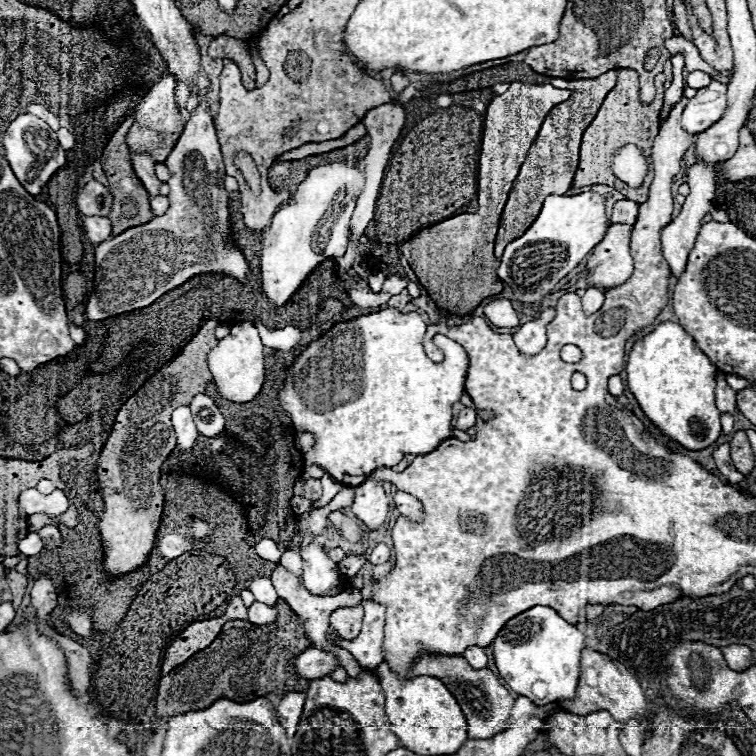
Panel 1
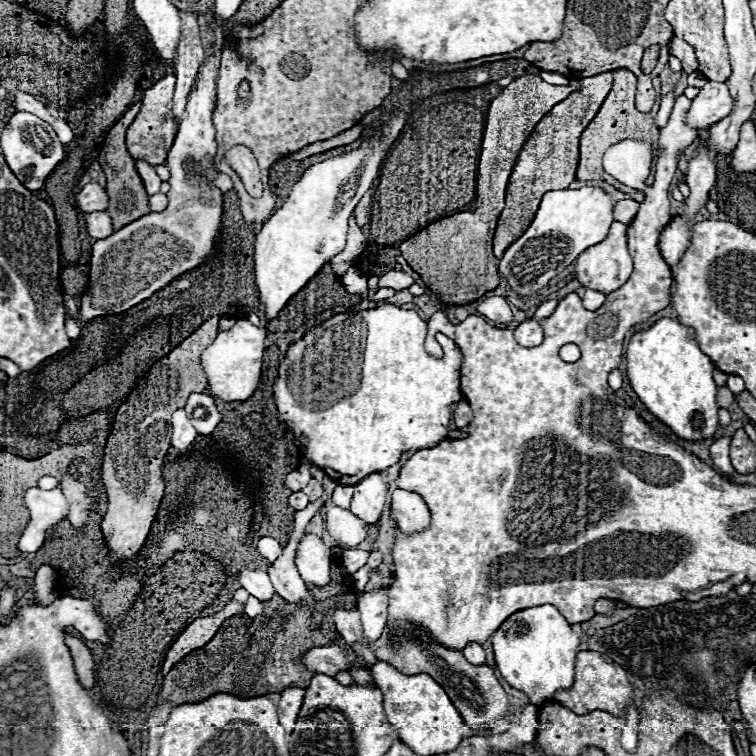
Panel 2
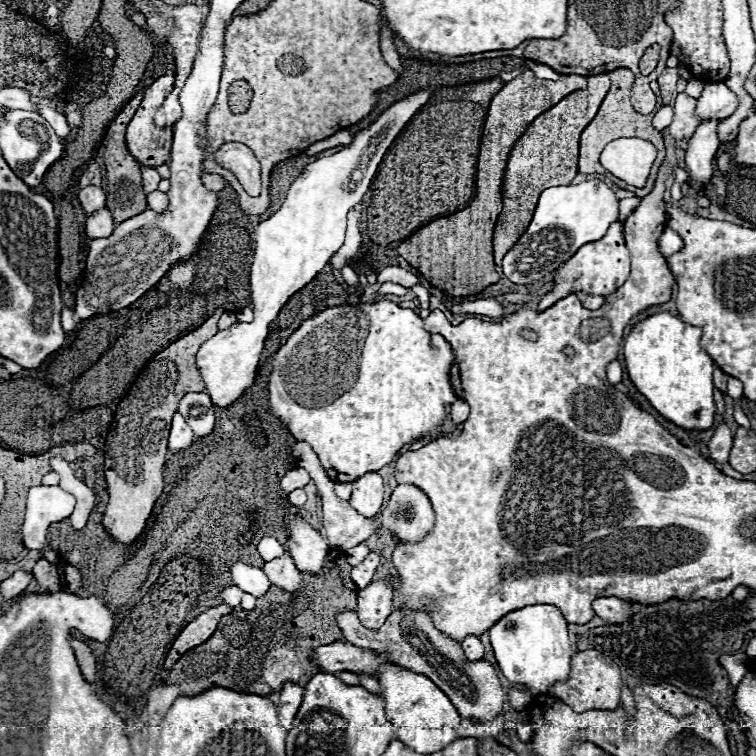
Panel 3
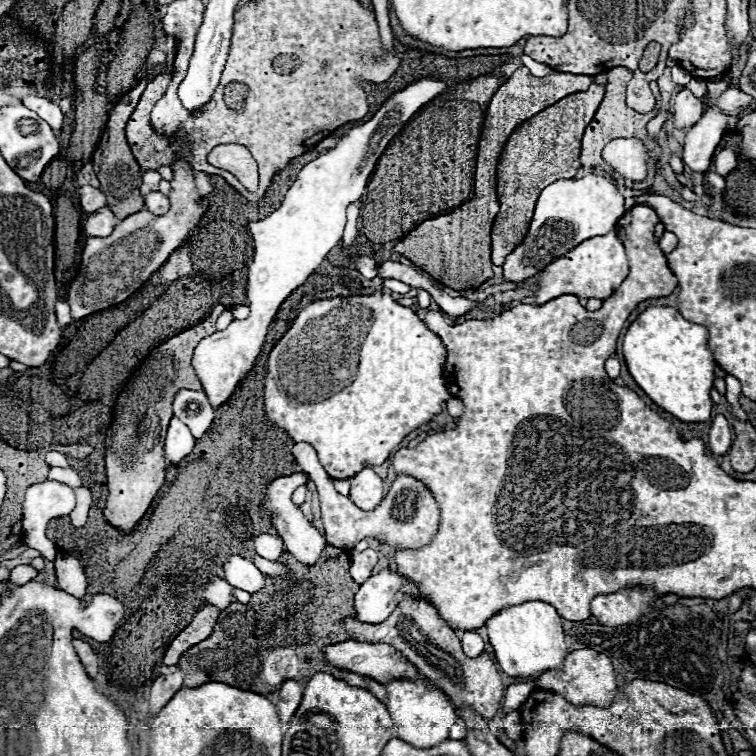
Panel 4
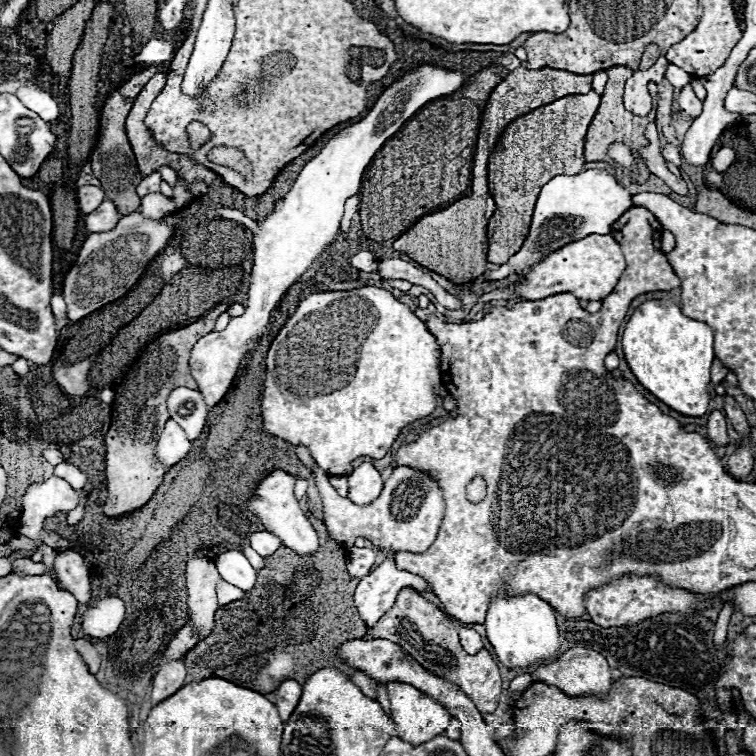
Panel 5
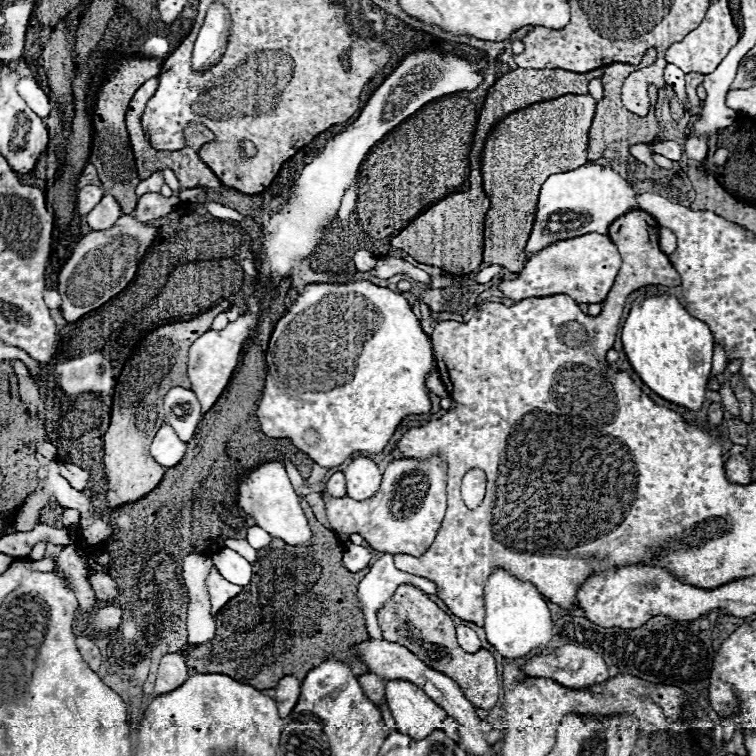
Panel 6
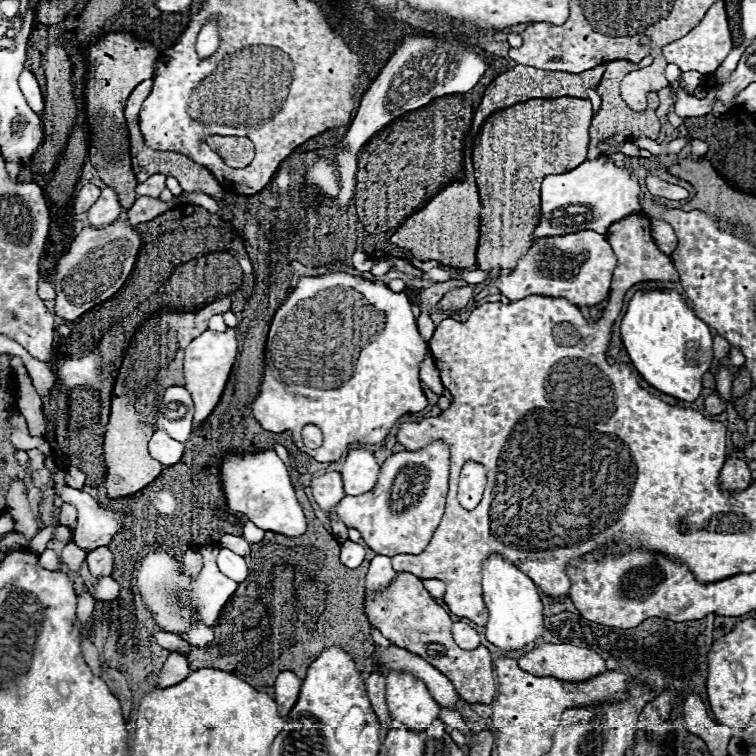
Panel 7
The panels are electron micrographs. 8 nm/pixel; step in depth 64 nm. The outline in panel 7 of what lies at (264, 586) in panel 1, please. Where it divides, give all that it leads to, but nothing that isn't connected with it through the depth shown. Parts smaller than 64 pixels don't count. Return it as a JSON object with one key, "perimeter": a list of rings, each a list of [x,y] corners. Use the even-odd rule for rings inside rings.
{"perimeter":[[[222,548],[216,562],[218,562],[220,572],[226,574],[228,578],[236,580],[236,582],[242,582],[242,580],[248,576],[248,566],[246,566],[244,558],[242,558],[240,554],[234,554],[232,550]]]}

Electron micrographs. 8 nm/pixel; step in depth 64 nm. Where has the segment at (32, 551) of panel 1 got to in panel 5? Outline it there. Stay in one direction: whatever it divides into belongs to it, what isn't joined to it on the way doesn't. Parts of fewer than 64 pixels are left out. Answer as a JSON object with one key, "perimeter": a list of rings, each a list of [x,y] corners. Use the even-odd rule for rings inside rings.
{"perimeter":[[[50,476],[40,484],[32,484],[22,498],[18,534],[28,538],[38,538],[44,518],[53,516],[57,512],[74,510],[80,502],[82,498],[78,496],[78,492],[58,476]]]}

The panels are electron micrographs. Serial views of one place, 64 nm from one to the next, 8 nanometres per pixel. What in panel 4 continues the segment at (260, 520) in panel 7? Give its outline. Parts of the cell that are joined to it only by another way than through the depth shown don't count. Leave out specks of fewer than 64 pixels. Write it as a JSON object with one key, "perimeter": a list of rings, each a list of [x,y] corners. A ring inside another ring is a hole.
{"perimeter":[[[292,474],[292,476],[278,476],[272,484],[268,484],[266,492],[264,492],[264,510],[270,512],[270,520],[272,520],[272,526],[278,530],[280,538],[284,540],[286,544],[286,550],[290,554],[294,554],[302,564],[310,566],[314,564],[324,546],[326,546],[326,540],[322,538],[322,534],[304,518],[304,514],[298,510],[298,506],[292,502],[292,492],[296,490],[296,486],[308,482],[308,476],[306,474]]]}

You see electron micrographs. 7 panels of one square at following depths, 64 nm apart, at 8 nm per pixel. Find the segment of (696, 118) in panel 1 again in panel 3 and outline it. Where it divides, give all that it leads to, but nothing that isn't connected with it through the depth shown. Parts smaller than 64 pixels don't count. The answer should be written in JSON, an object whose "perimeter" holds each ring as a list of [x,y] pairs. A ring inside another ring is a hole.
{"perimeter":[[[708,82],[702,90],[702,96],[696,102],[696,114],[700,120],[726,118],[732,116],[738,108],[738,96],[724,82]]]}

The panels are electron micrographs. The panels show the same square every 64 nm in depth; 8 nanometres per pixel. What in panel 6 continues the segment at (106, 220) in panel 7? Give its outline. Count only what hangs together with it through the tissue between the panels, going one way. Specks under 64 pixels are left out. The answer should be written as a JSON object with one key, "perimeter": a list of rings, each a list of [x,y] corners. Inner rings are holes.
{"perimeter":[[[104,194],[102,200],[86,214],[86,222],[92,230],[106,230],[122,216],[120,204],[114,200],[112,194]]]}

